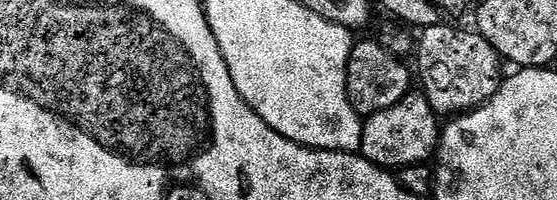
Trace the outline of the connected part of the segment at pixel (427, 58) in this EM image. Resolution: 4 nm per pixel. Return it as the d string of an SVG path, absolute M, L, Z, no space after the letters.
M441 22L422 29L420 36L423 37L417 40L417 76L423 79L421 92L435 113L443 118L462 116L464 112L474 112L488 104L499 93L499 85L505 79L504 65L496 48L478 30L471 29L470 32L467 28L454 28L451 24L454 23Z

